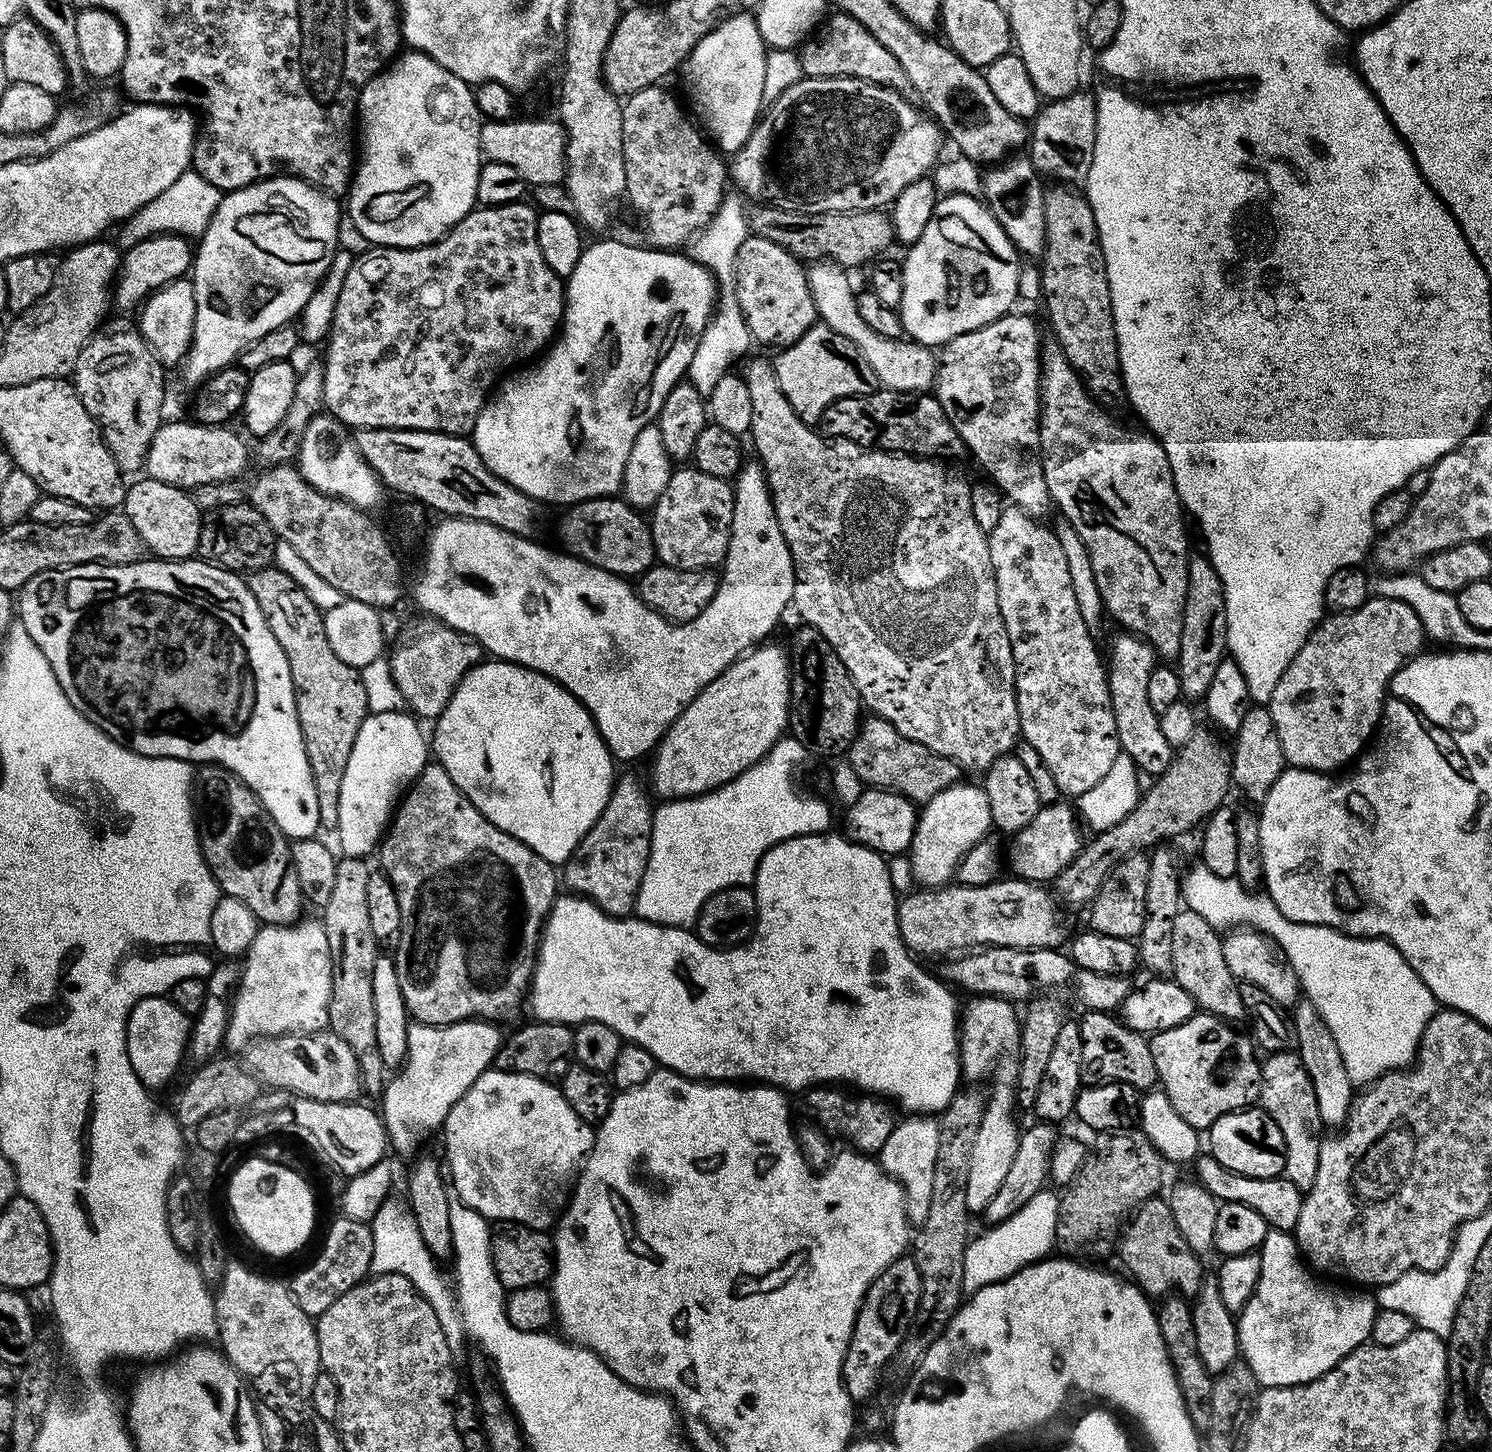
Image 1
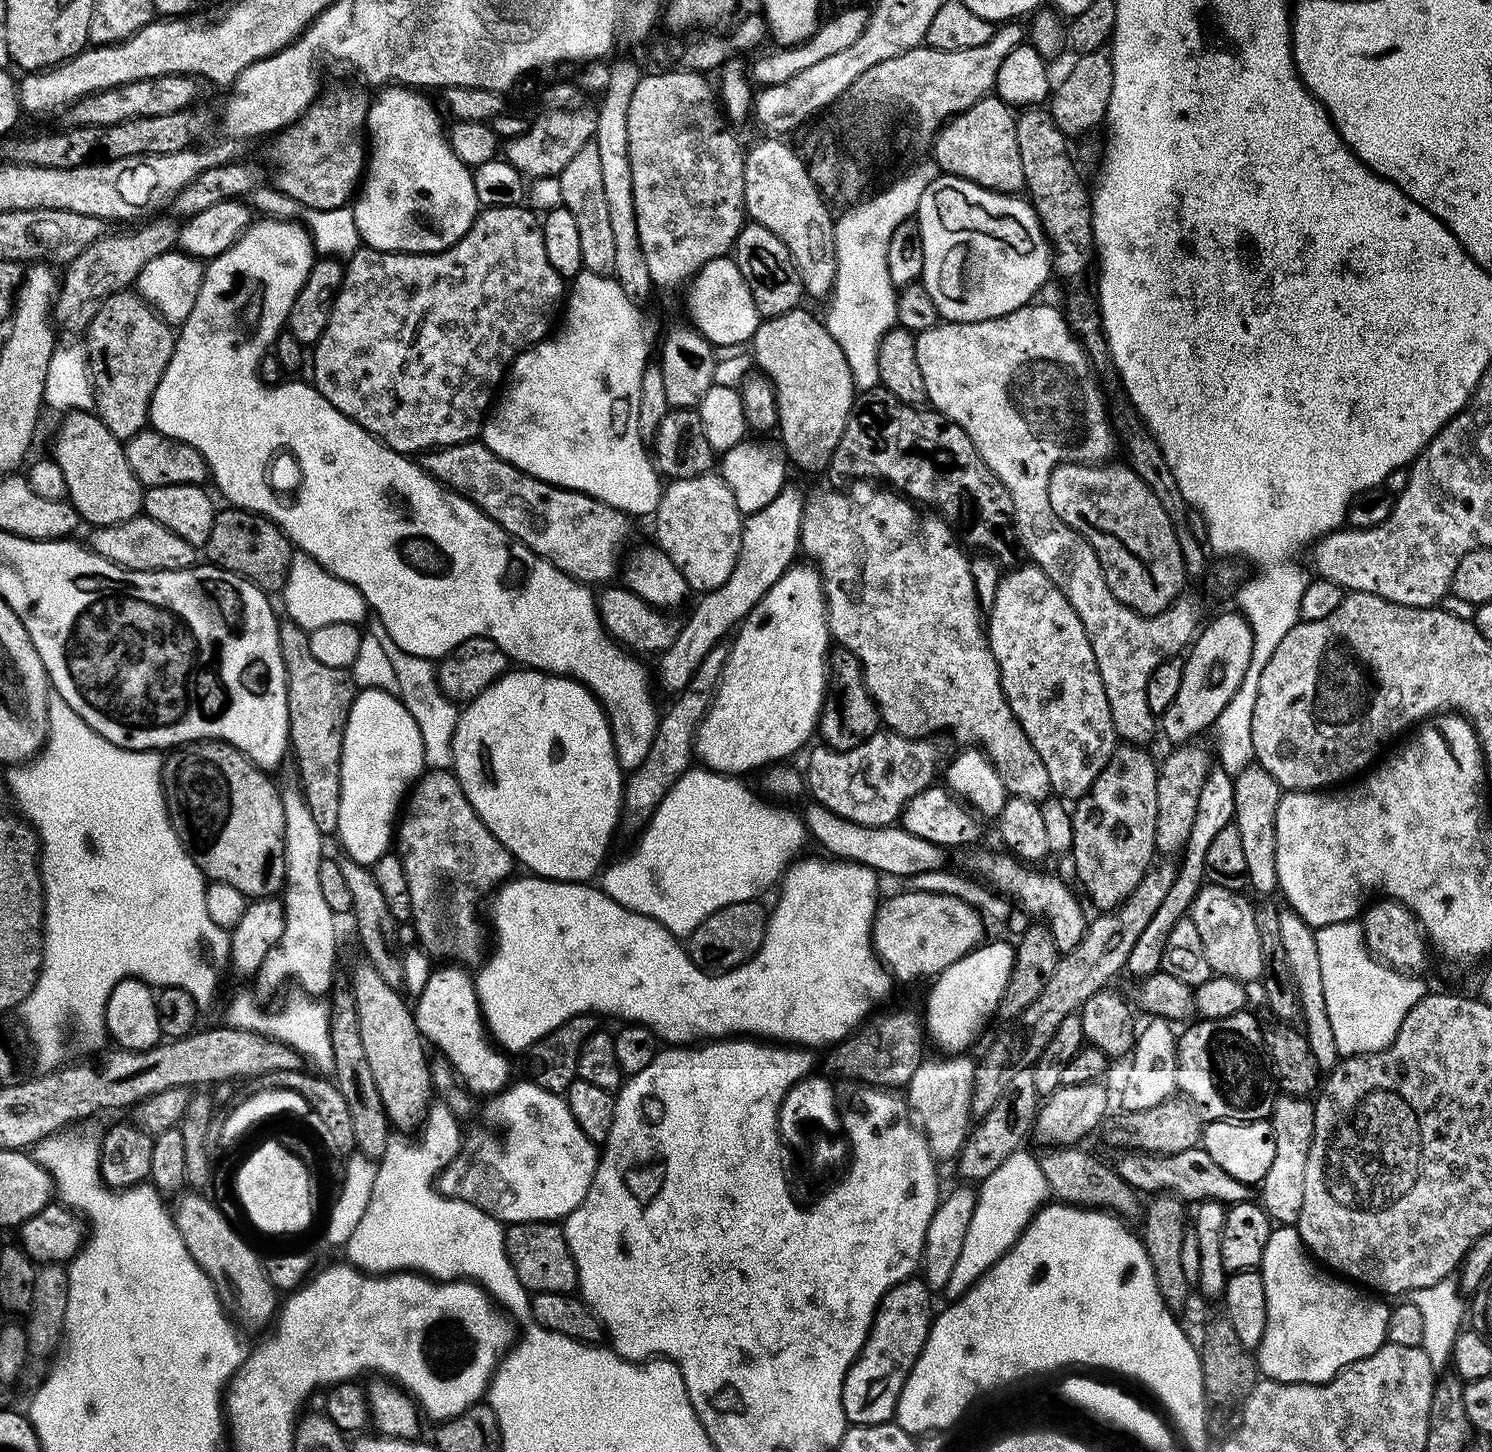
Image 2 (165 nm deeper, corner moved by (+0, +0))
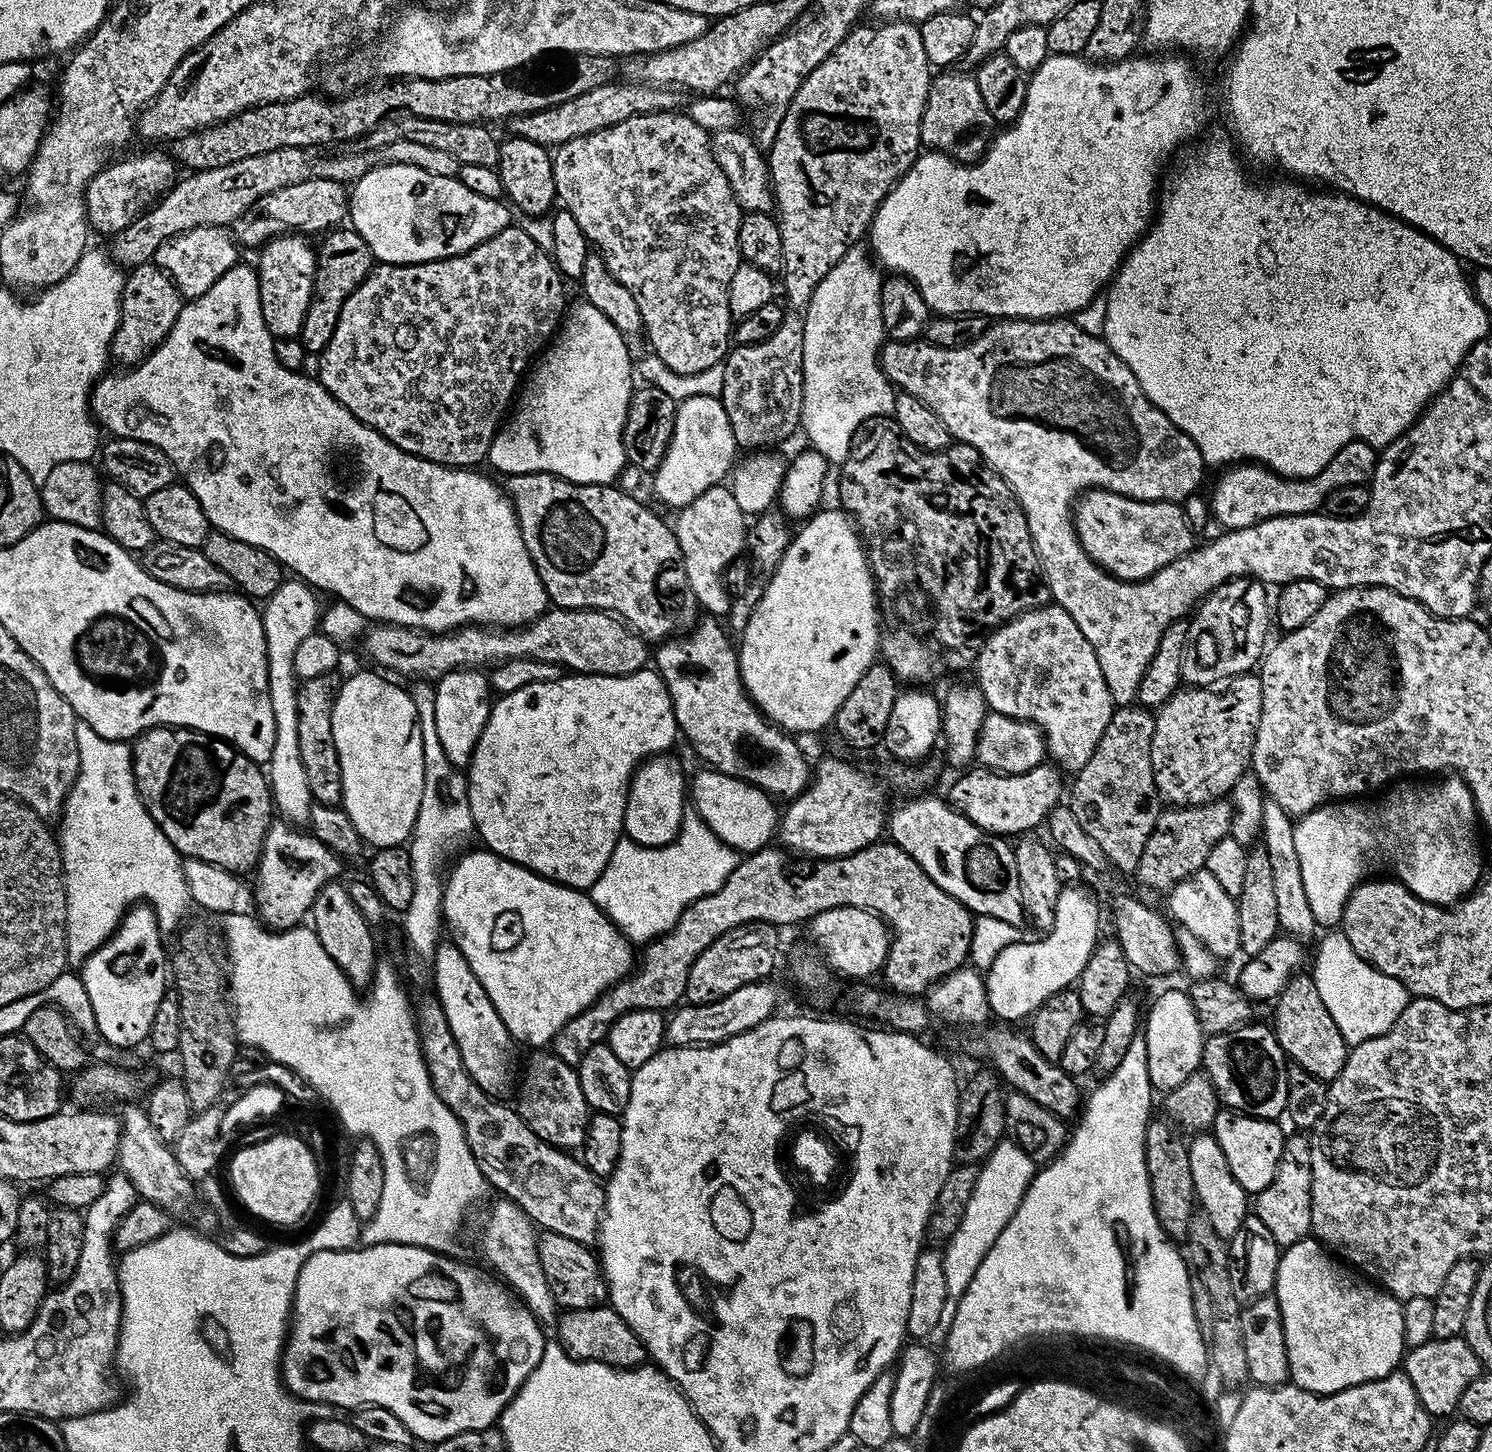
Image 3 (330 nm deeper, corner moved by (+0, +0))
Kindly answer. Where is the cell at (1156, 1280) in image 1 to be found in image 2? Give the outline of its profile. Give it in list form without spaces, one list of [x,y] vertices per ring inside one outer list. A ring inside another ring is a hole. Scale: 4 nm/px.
[[[1073,1146],[1070,1148],[1049,1147],[1045,1156],[1039,1157],[1042,1166],[1042,1174],[1046,1174],[1049,1193],[1057,1201],[1074,1204],[1082,1208],[1099,1208],[1107,1210],[1121,1218],[1128,1216],[1139,1217],[1142,1212],[1142,1200],[1137,1189],[1124,1181],[1118,1175],[1111,1163],[1103,1164],[1096,1156],[1083,1152],[1083,1147]]]

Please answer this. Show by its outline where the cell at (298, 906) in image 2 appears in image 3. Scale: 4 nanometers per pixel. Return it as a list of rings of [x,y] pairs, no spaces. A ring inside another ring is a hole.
[[[286,578],[274,590],[274,594],[263,601],[264,633],[266,634],[266,674],[270,690],[270,710],[274,710],[274,750],[266,765],[266,775],[272,789],[274,808],[283,819],[297,825],[303,825],[308,819],[314,803],[310,786],[306,786],[306,769],[302,767],[302,754],[298,751],[298,681],[294,671],[294,654],[299,644],[310,634],[317,631],[321,623],[322,604],[316,601],[317,593],[311,584],[305,584],[299,578]]]

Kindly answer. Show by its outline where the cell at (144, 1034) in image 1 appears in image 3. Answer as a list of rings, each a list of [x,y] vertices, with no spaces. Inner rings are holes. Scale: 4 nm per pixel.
[[[132,906],[125,912],[123,920],[109,936],[108,941],[100,948],[94,949],[88,955],[88,959],[83,961],[82,977],[94,1008],[99,1039],[105,1044],[112,1045],[113,1049],[132,1048],[140,1043],[143,1045],[148,1039],[150,1022],[154,1022],[154,1010],[158,1002],[162,1002],[166,985],[170,980],[170,960],[160,939],[162,933],[155,912],[147,906]]]

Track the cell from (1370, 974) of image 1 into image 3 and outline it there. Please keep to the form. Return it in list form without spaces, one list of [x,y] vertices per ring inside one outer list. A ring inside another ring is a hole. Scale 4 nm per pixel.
[[[1343,931],[1329,932],[1332,933],[1322,937],[1316,948],[1316,965],[1310,969],[1310,975],[1318,986],[1322,1003],[1326,1010],[1330,1010],[1330,1018],[1334,1018],[1338,1030],[1342,1030],[1342,1038],[1346,1038],[1350,1046],[1386,1034],[1394,1026],[1398,1014],[1402,1014],[1408,1005],[1408,989],[1393,976],[1382,974],[1373,964],[1358,958]]]

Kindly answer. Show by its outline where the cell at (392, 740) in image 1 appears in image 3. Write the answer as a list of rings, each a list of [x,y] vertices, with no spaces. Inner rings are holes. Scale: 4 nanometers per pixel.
[[[375,671],[360,672],[357,676],[352,676],[349,680],[345,679],[340,685],[340,693],[334,702],[334,746],[338,746],[338,758],[342,762],[342,790],[344,799],[342,807],[345,814],[354,822],[354,830],[372,848],[394,848],[407,845],[411,835],[414,822],[418,818],[418,806],[422,806],[422,782],[424,781],[424,763],[422,762],[422,730],[418,726],[418,710],[412,701],[412,693],[407,687],[399,688],[396,684],[391,684],[388,680],[383,680]]]

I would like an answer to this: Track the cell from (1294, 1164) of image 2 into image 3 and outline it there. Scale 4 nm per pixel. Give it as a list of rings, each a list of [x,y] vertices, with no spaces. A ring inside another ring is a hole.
[[[1292,1135],[1285,1139],[1274,1182],[1270,1182],[1266,1190],[1255,1193],[1254,1196],[1254,1215],[1262,1218],[1266,1230],[1270,1230],[1274,1242],[1278,1242],[1281,1249],[1289,1248],[1294,1242],[1305,1239],[1312,1230],[1312,1145],[1307,1135]]]

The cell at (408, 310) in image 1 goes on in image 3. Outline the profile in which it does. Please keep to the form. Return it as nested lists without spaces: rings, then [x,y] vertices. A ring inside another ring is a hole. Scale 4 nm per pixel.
[[[509,226],[503,228],[498,234],[494,234],[494,238],[490,238],[486,242],[482,242],[478,246],[474,246],[468,252],[463,252],[461,256],[448,256],[445,260],[421,260],[419,262],[380,262],[373,267],[367,278],[358,286],[358,290],[354,290],[354,294],[350,294],[350,298],[346,298],[346,302],[342,302],[342,310],[338,314],[338,326],[334,326],[334,338],[330,338],[330,342],[319,353],[321,362],[321,372],[319,381],[321,386],[334,399],[339,402],[346,410],[350,410],[350,414],[354,414],[354,418],[361,420],[366,426],[370,426],[378,434],[382,434],[394,446],[398,446],[403,452],[414,454],[423,460],[429,460],[435,464],[443,464],[450,468],[466,468],[471,469],[476,466],[480,459],[487,457],[492,451],[492,443],[502,427],[502,421],[505,419],[506,413],[509,411],[510,405],[513,403],[514,397],[517,395],[518,389],[522,384],[520,375],[529,371],[530,365],[537,359],[538,353],[556,336],[562,321],[566,316],[566,303],[564,304],[564,284],[565,277],[560,275],[560,270],[556,266],[556,261],[552,259],[547,251],[540,249],[540,244],[528,232],[523,232],[517,226]]]

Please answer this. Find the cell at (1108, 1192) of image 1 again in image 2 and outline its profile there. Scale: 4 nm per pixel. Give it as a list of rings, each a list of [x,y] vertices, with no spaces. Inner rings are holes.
[[[1183,1094],[1166,1098],[1166,1102],[1150,1106],[1150,1110],[1121,1111],[1119,1115],[1113,1115],[1112,1125],[1111,1120],[1107,1125],[1108,1140],[1119,1150],[1155,1152],[1158,1156],[1165,1156],[1195,1148],[1202,1140],[1202,1117],[1196,1111],[1195,1104]]]

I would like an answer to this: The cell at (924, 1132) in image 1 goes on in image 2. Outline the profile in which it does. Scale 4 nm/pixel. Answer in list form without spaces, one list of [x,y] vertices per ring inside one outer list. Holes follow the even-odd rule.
[[[944,1054],[939,1058],[941,1060],[925,1058],[918,1070],[914,1070],[914,1078],[910,1078],[906,1089],[906,1099],[919,1127],[928,1137],[933,1156],[940,1162],[952,1162],[959,1157],[962,1146],[967,1142],[974,1120],[972,1087],[977,1061],[971,1060],[968,1054]]]

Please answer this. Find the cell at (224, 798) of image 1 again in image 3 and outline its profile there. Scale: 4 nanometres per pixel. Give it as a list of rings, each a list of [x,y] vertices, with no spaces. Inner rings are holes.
[[[150,728],[131,745],[136,789],[154,822],[181,857],[210,862],[237,874],[251,873],[260,863],[266,830],[274,819],[274,801],[265,769],[227,740],[192,728]]]

